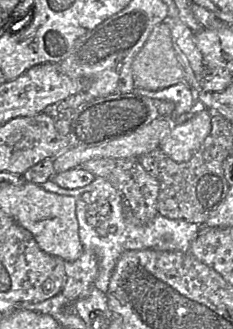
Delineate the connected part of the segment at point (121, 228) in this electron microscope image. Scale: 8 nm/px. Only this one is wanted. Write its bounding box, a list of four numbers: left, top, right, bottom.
[41,177,204,292]

